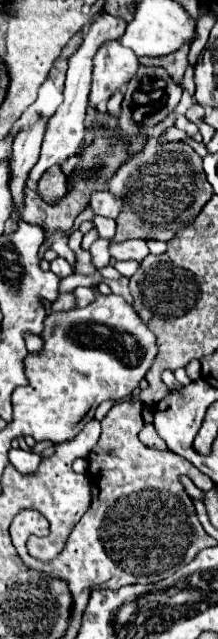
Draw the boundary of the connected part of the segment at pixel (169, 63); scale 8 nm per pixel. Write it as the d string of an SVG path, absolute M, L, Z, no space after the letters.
M182 47L182 51L174 51L174 55L164 55L162 59L150 59L150 57L142 57L140 63L142 65L162 65L168 69L168 73L174 77L174 81L180 83L184 71L186 71L186 65L188 65L188 49Z

